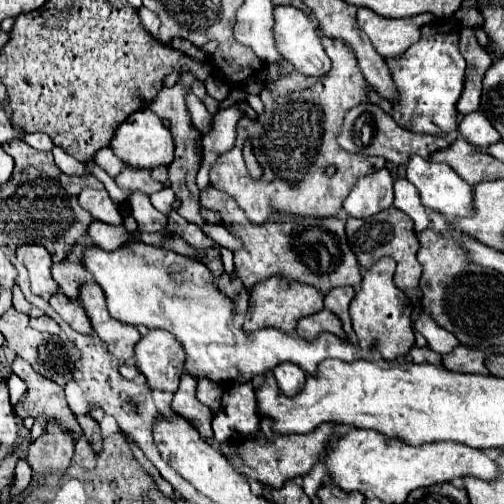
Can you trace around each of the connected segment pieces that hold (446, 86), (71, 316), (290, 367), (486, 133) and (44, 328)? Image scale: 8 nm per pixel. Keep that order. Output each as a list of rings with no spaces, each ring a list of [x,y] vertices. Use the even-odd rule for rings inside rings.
[[[436,20],[428,26],[422,28],[422,38],[412,44],[412,48],[408,48],[408,52],[404,52],[404,56],[398,56],[396,60],[386,60],[392,72],[392,80],[400,92],[396,102],[388,102],[380,96],[376,96],[376,92],[370,92],[370,100],[374,104],[378,104],[386,114],[390,114],[400,126],[414,130],[414,132],[426,132],[426,134],[438,134],[444,136],[448,132],[456,130],[456,102],[462,94],[464,88],[464,72],[466,72],[466,60],[460,54],[458,48],[458,26],[454,24],[454,20]]]
[[[56,292],[48,302],[62,316],[62,320],[68,322],[76,332],[80,332],[80,334],[92,332],[90,320],[88,320],[88,316],[86,316],[86,312],[84,312],[84,308],[80,306],[78,300],[70,300],[62,292]]]
[[[280,362],[278,366],[274,366],[272,374],[274,374],[276,382],[278,382],[280,394],[284,394],[284,396],[290,396],[292,398],[292,396],[296,396],[304,388],[306,374],[294,362]]]
[[[480,110],[466,114],[462,118],[458,130],[466,142],[470,142],[472,146],[476,146],[480,150],[500,142],[500,134],[494,130],[494,126],[488,122],[488,118]]]
[[[47,315],[31,318],[30,325],[40,332],[47,332],[54,335],[58,335],[61,331],[60,326]]]

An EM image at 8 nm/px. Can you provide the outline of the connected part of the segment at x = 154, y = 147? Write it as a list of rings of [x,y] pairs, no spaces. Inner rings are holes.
[[[148,108],[128,116],[128,120],[124,120],[124,124],[120,124],[120,128],[114,132],[114,138],[112,138],[110,146],[126,164],[132,164],[134,168],[152,170],[154,166],[160,166],[160,164],[168,166],[174,158],[174,140],[172,140],[170,130]]]

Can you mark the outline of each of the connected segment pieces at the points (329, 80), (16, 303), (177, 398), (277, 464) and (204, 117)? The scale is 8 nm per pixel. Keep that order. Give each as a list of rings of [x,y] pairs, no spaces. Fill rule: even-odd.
[[[322,36],[324,48],[332,60],[332,68],[324,76],[304,76],[298,70],[280,74],[278,80],[270,80],[260,90],[264,112],[256,120],[242,116],[238,120],[236,146],[220,154],[210,170],[210,184],[230,194],[238,206],[246,212],[248,220],[260,224],[274,212],[288,212],[300,216],[336,216],[342,208],[342,200],[352,190],[352,184],[364,174],[384,168],[384,158],[350,154],[338,144],[344,116],[350,108],[362,104],[368,94],[368,84],[356,66],[356,58],[348,48]],[[244,142],[252,142],[254,156],[264,168],[260,178],[252,178],[242,158]],[[328,166],[336,166],[334,176],[326,174]]]
[[[18,286],[12,288],[12,306],[18,312],[26,312],[26,314],[30,314],[30,310],[32,310],[32,304],[26,302],[26,298],[24,298],[24,294],[22,294],[22,290]]]
[[[182,374],[180,376],[180,386],[174,392],[174,400],[172,400],[172,410],[182,416],[184,420],[188,420],[202,438],[210,440],[212,438],[212,412],[208,406],[204,406],[198,398],[196,398],[196,384],[198,380],[190,374]]]
[[[262,416],[260,428],[262,428],[262,432],[266,432],[266,440],[264,440],[264,436],[256,436],[256,438],[250,438],[250,440],[244,440],[242,444],[238,444],[238,456],[244,462],[244,466],[240,466],[240,470],[246,476],[250,476],[262,484],[268,484],[272,488],[282,488],[286,480],[304,476],[312,470],[312,466],[320,460],[320,456],[332,446],[336,424],[334,422],[320,424],[312,434],[276,434],[272,430],[272,418]]]
[[[192,92],[188,94],[188,108],[192,112],[192,122],[196,124],[196,128],[202,134],[208,134],[210,132],[210,124],[212,124],[212,114],[206,110],[202,100],[198,100]]]

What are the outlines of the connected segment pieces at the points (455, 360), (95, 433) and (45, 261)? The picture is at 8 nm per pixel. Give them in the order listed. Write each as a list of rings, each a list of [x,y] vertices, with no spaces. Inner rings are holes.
[[[456,346],[450,354],[442,356],[444,368],[454,372],[470,372],[470,374],[488,374],[486,368],[488,354],[484,350],[474,350],[468,346]]]
[[[80,414],[80,416],[78,416],[78,424],[82,426],[82,430],[84,430],[88,442],[92,444],[92,448],[94,448],[96,452],[100,452],[100,448],[102,448],[102,436],[100,436],[100,426],[98,426],[98,422],[96,422],[90,414]]]
[[[22,244],[16,250],[16,258],[30,272],[32,292],[48,300],[58,290],[58,284],[52,280],[50,274],[50,266],[52,266],[50,254],[40,244]]]

